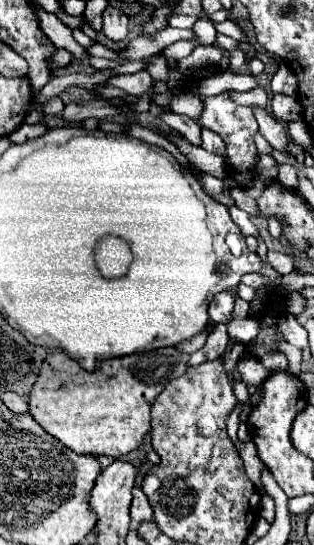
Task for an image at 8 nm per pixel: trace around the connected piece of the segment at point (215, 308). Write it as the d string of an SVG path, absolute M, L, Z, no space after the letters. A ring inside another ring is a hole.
M231 288L227 292L219 292L213 302L209 304L209 318L219 324L219 322L229 322L231 320L231 312L233 312L233 304L237 298L237 288Z

